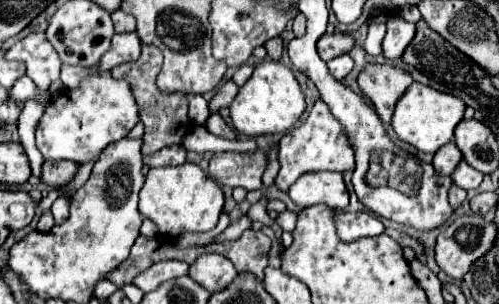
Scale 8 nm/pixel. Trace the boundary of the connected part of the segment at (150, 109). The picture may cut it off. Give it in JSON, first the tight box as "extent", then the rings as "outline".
{"extent":[111,45,189,155],"outline":[[[143,45],[141,49],[141,57],[137,61],[131,63],[123,63],[115,69],[111,69],[113,77],[119,79],[127,79],[131,83],[133,95],[137,99],[139,105],[139,117],[145,125],[145,135],[143,135],[143,153],[151,155],[157,153],[159,149],[167,147],[167,145],[179,145],[183,143],[183,137],[189,133],[189,101],[185,93],[161,93],[159,87],[155,85],[155,79],[161,71],[161,63],[163,63],[163,55],[159,53],[159,49],[155,49],[155,45]]]}

